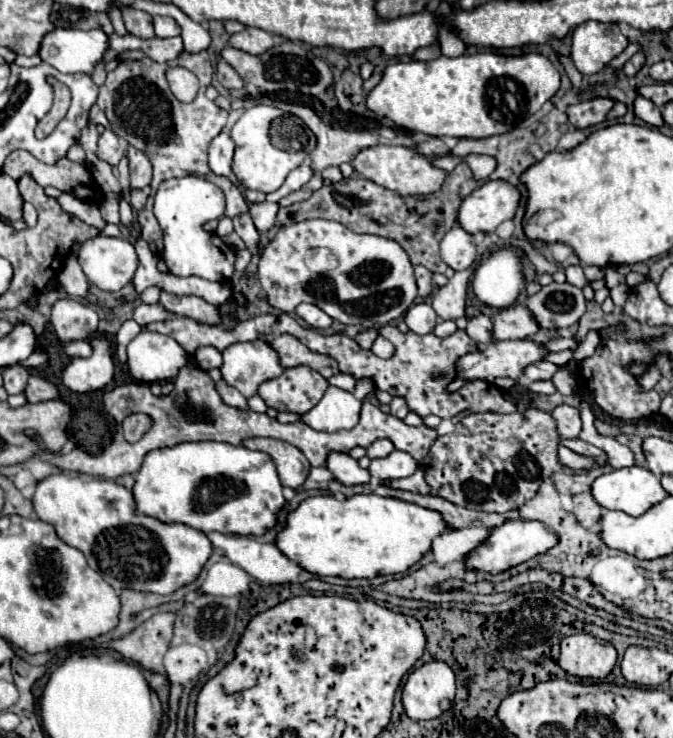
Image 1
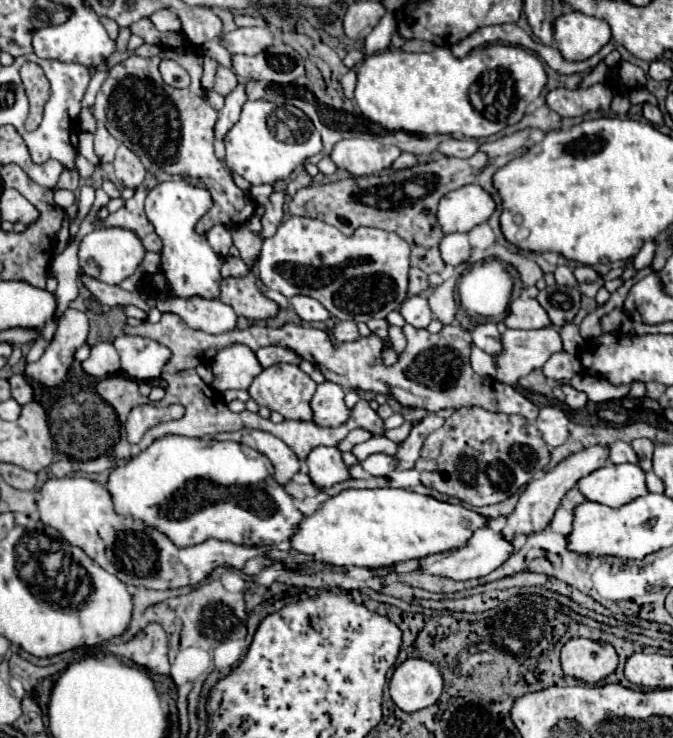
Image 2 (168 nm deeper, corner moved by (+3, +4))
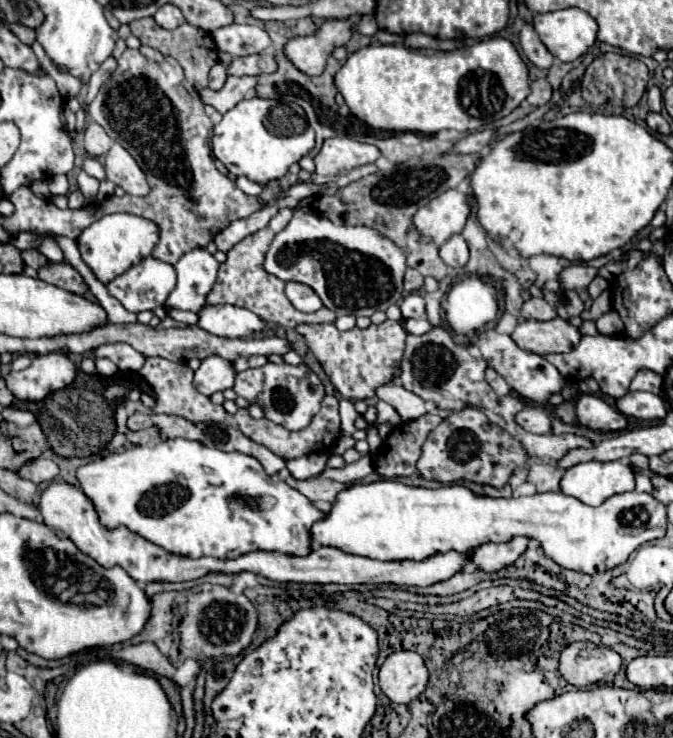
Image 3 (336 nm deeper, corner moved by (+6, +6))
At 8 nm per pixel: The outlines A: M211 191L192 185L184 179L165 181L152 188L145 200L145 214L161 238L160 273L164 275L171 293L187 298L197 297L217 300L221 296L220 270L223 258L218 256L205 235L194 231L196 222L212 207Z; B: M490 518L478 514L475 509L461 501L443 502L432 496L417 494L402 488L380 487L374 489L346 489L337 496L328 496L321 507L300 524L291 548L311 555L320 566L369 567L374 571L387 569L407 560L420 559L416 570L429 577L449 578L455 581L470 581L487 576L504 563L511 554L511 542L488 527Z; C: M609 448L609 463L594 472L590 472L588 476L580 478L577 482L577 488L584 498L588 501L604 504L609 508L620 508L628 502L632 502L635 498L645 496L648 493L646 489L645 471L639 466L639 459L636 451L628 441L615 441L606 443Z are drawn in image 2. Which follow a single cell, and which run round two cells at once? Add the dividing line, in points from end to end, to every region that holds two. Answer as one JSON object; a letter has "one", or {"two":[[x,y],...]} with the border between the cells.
{"A":"one","B":{"two":[[487,527],[479,527],[466,544],[457,549],[426,555],[420,559]]},"C":{"two":[[609,463],[628,462],[638,465]]}}

